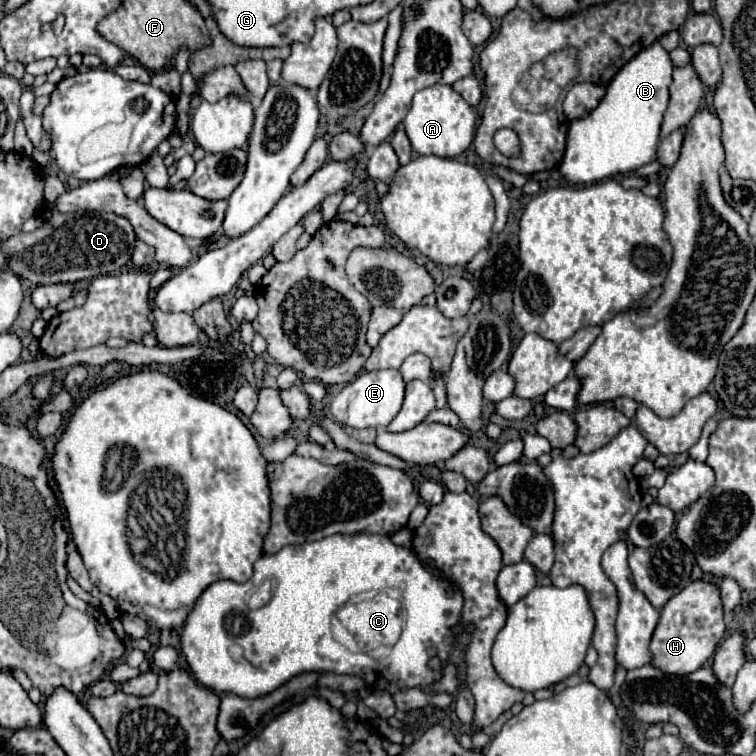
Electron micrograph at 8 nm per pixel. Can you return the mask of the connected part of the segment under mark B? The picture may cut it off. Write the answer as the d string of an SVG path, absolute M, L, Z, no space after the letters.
M659 40L621 66L609 82L599 106L589 112L589 116L571 122L559 172L573 184L591 184L653 162L661 120L669 100L667 88L671 84L671 72L673 64L669 52Z

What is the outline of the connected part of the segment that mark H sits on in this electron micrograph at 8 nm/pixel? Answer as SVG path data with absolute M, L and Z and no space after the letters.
M693 580L687 588L683 588L679 594L675 594L661 610L659 624L651 636L651 664L667 674L689 674L703 666L703 662L709 660L709 656L715 652L717 642L725 634L725 622L723 622L723 608L721 608L721 596L719 588L703 582Z

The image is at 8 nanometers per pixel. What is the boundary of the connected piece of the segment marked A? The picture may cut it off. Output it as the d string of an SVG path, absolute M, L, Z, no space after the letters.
M429 86L413 96L411 110L403 120L405 132L417 154L435 154L441 158L455 158L463 154L475 136L475 112L451 86Z

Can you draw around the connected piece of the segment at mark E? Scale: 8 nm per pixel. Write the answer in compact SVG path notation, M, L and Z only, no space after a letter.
M399 370L363 372L333 398L331 414L343 426L383 430L393 420L393 416L397 416L397 412L401 410L403 392L405 392L405 382Z

